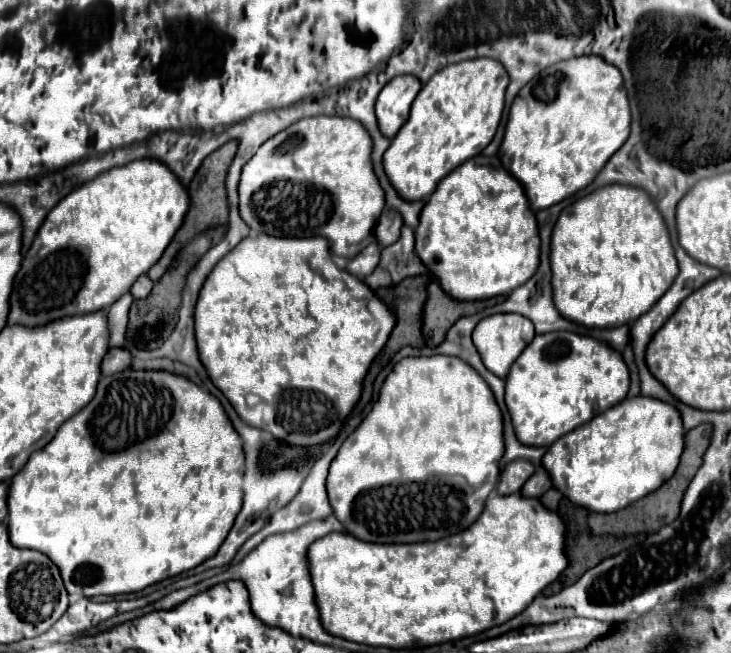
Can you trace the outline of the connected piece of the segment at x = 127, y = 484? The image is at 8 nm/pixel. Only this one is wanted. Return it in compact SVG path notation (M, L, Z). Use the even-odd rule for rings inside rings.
M126 369L122 373L102 377L94 399L60 427L52 443L32 453L28 463L12 477L8 489L8 531L12 535L14 547L36 549L56 563L64 579L66 591L70 595L98 597L98 595L136 593L148 585L154 585L162 579L174 577L182 571L200 565L204 559L212 557L218 551L220 543L224 541L224 535L228 535L228 531L232 529L232 523L242 507L242 487L240 487L242 473L244 473L244 453L240 437L234 431L230 419L226 417L216 397L202 391L192 381L172 373Z

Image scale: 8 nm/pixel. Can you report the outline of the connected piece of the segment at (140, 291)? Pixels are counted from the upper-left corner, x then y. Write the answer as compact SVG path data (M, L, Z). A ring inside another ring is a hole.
M142 275L142 277L136 279L136 283L132 285L130 293L132 293L134 299L144 299L144 297L148 297L150 289L152 289L152 281L150 281L146 275Z

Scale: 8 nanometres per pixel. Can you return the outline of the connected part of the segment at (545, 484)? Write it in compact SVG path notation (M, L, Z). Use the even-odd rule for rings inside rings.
M540 467L540 469L532 475L532 479L528 479L528 483L524 483L524 487L522 487L520 493L522 493L522 497L534 497L534 499L538 499L538 497L544 495L550 487L552 487L552 483L550 483L546 471Z

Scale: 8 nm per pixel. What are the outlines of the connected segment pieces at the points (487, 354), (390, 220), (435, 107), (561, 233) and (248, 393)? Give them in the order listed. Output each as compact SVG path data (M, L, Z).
M502 313L502 315L490 315L482 319L472 333L472 341L482 357L482 363L492 371L496 377L504 379L510 371L510 365L516 361L516 357L524 351L524 347L534 339L534 327L530 319L524 319L516 313Z
M386 207L378 219L378 225L376 225L376 241L380 247L388 247L392 243L398 241L400 237L400 227L402 227L402 217Z
M470 59L440 69L416 95L408 121L382 157L384 173L404 201L424 201L458 165L476 157L494 137L508 75L494 59Z
M608 185L562 209L550 241L552 299L564 319L598 329L634 323L672 285L678 263L656 205L642 189Z
M258 235L258 237L248 237L240 245L234 247L208 275L204 281L196 307L194 307L194 341L198 349L198 357L202 365L206 367L206 373L210 381L226 395L226 399L232 403L234 411L238 417L256 429L272 433L276 439L284 439L294 447L316 447L332 439L348 413L354 409L356 401L360 399L362 393L362 381L364 375L372 363L372 359L380 353L384 343L390 337L390 331L394 329L394 315L390 309L374 297L374 293L354 275L350 275L344 269L338 269L328 251L328 241L324 237L308 237L308 239L288 239L288 237L270 237L270 235Z

